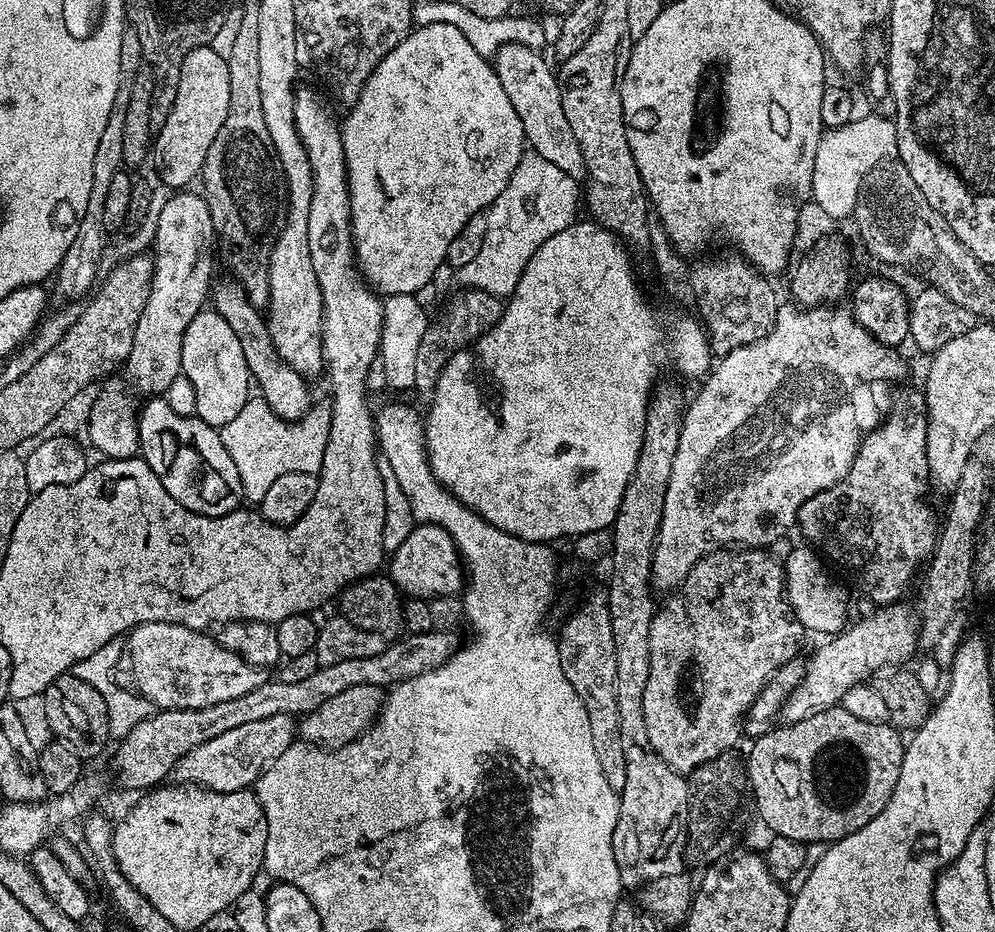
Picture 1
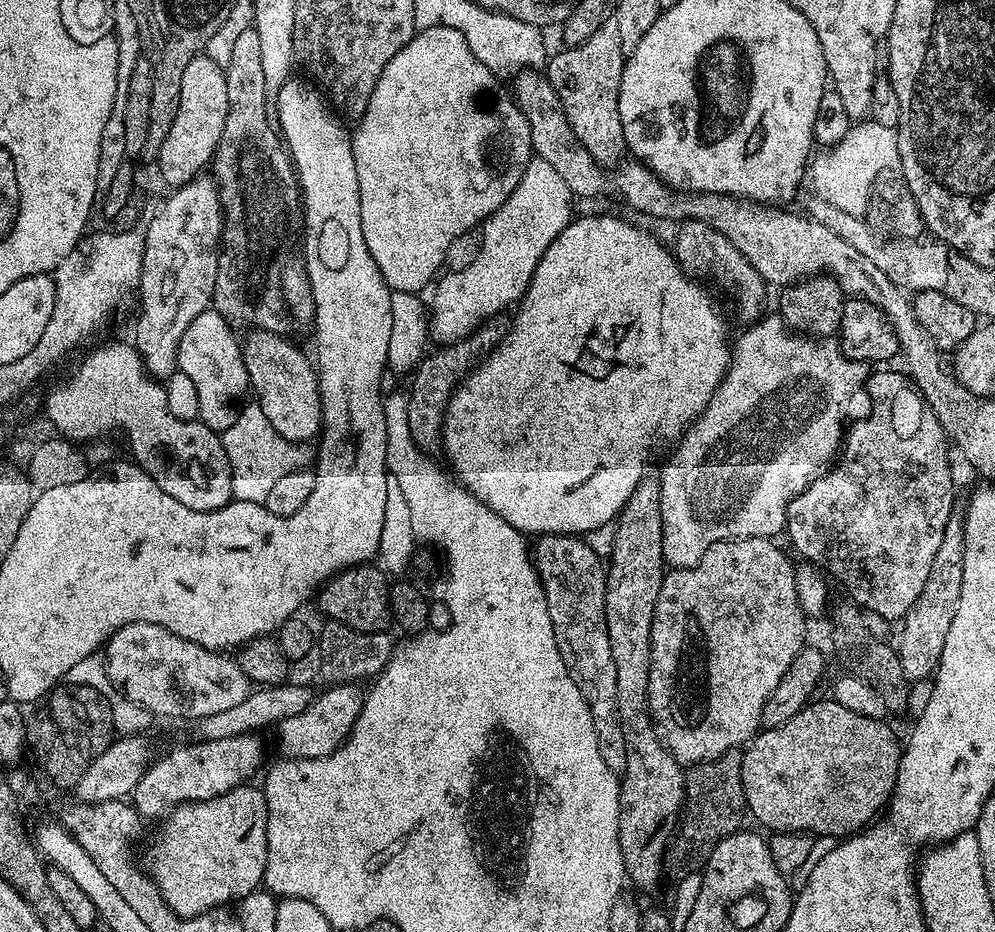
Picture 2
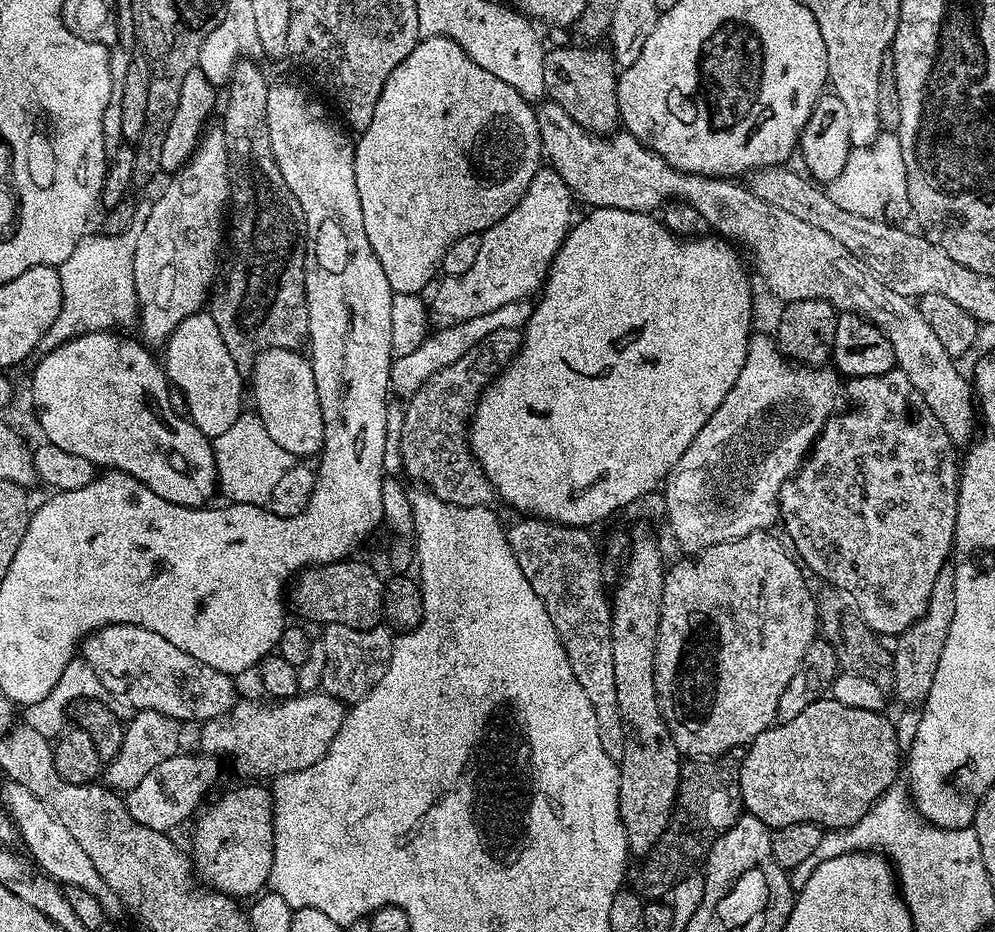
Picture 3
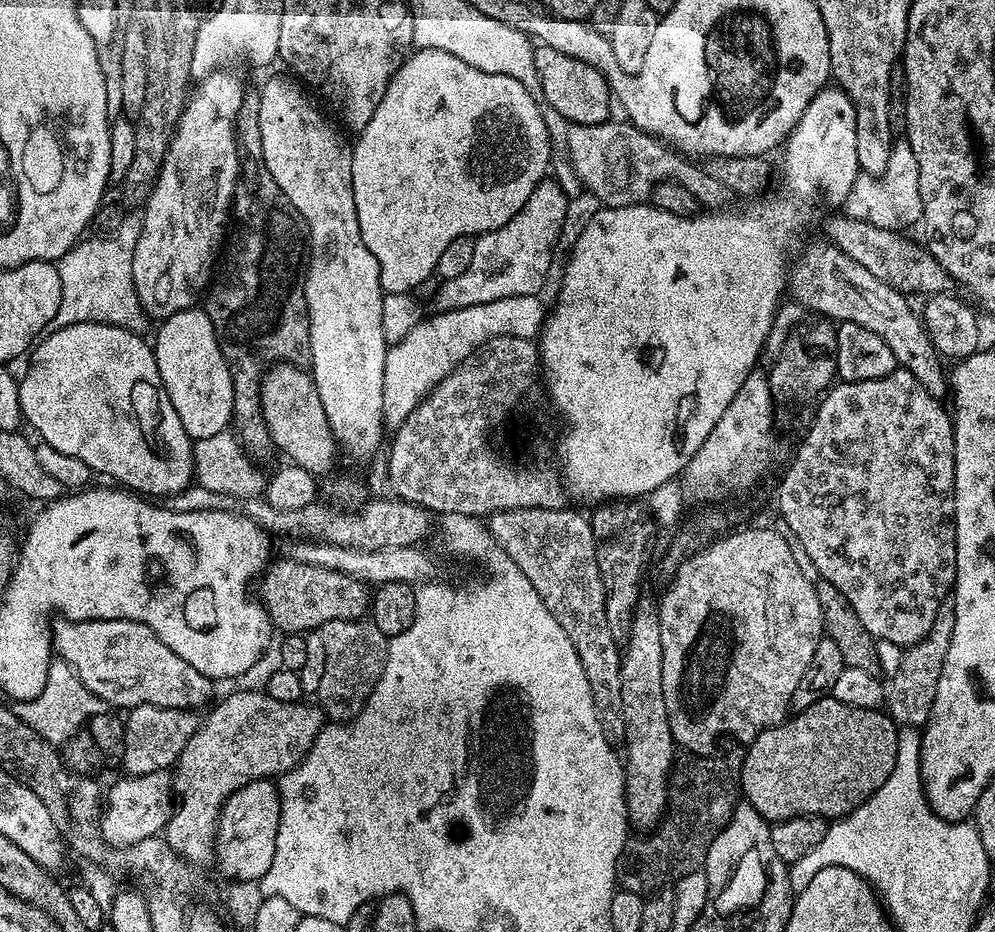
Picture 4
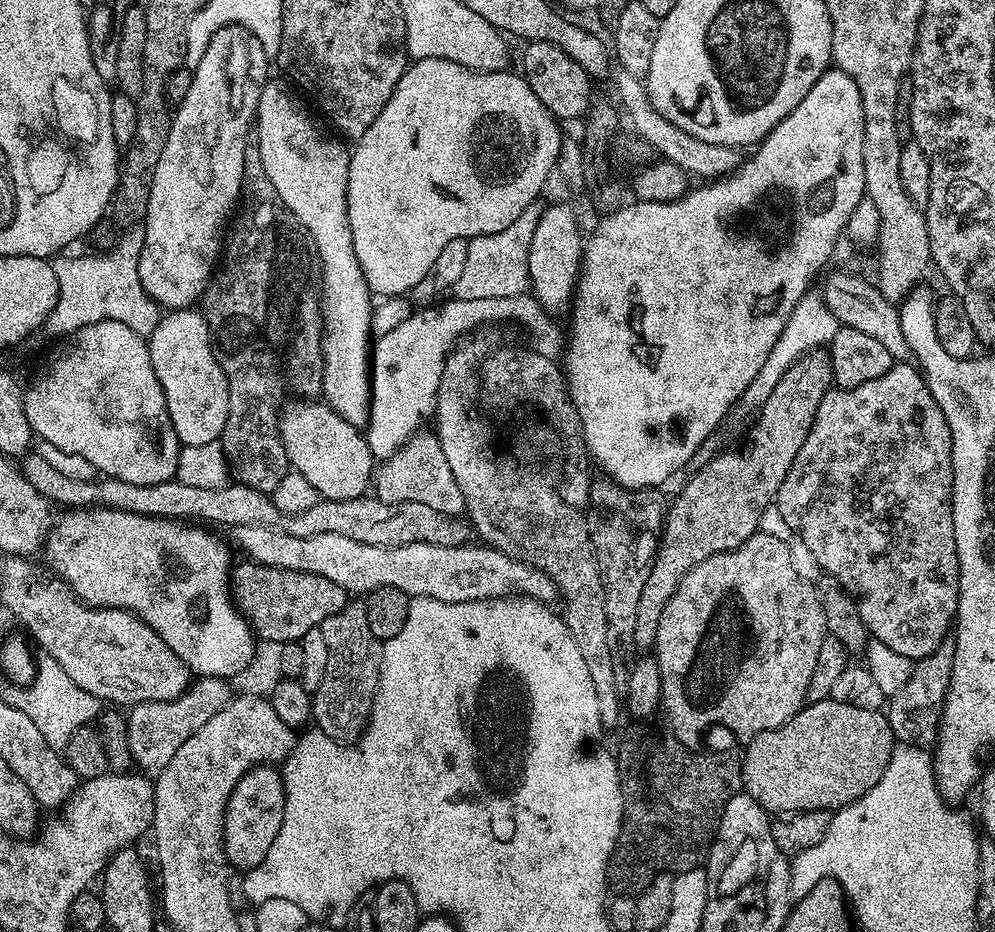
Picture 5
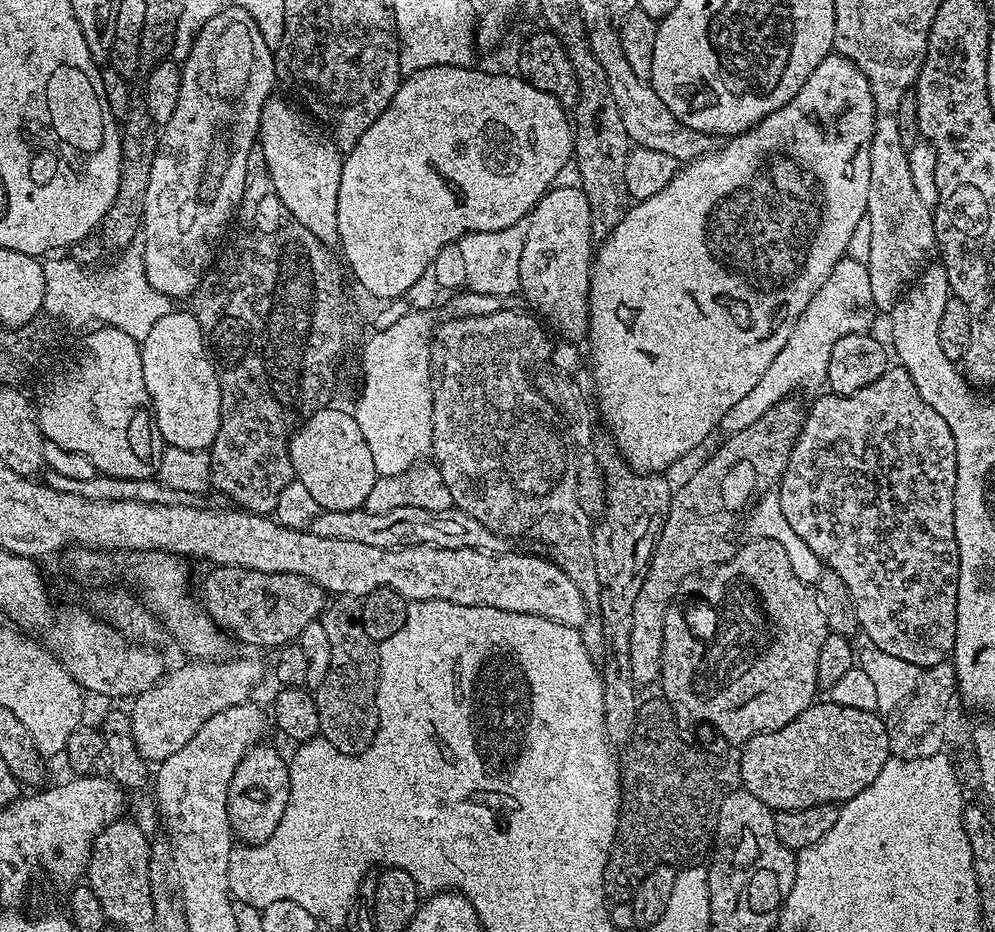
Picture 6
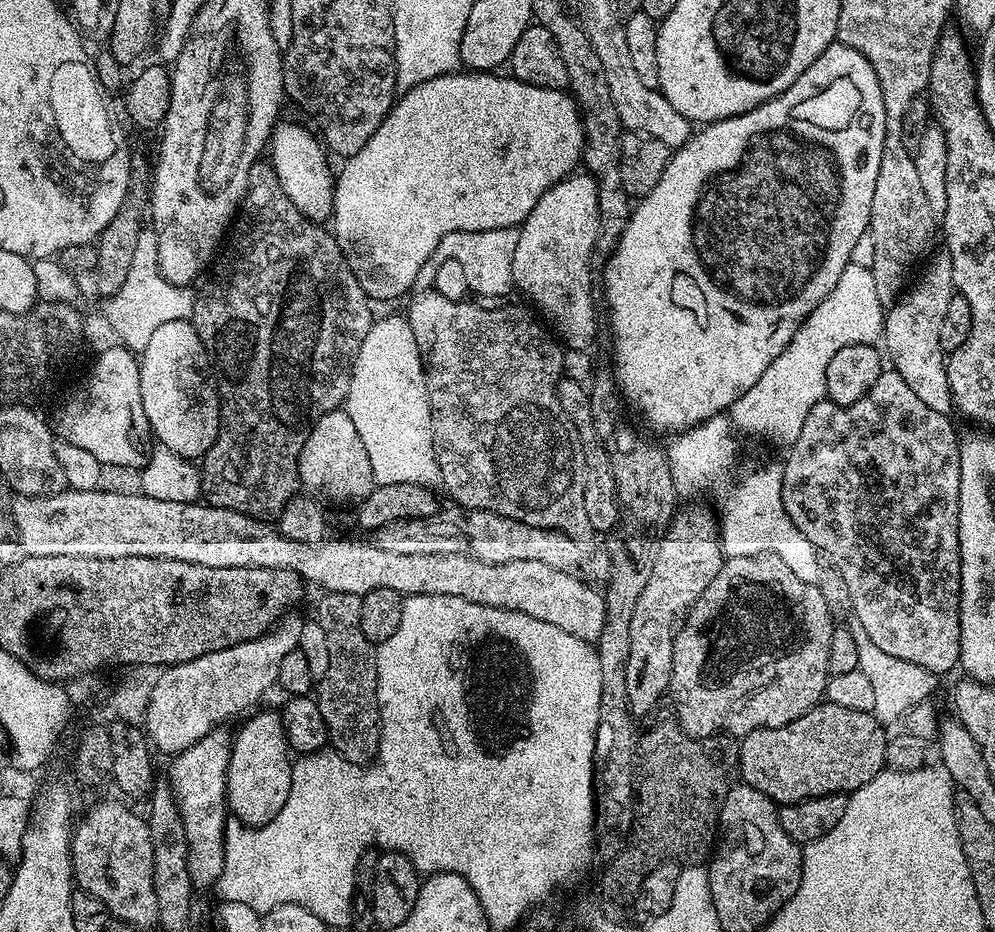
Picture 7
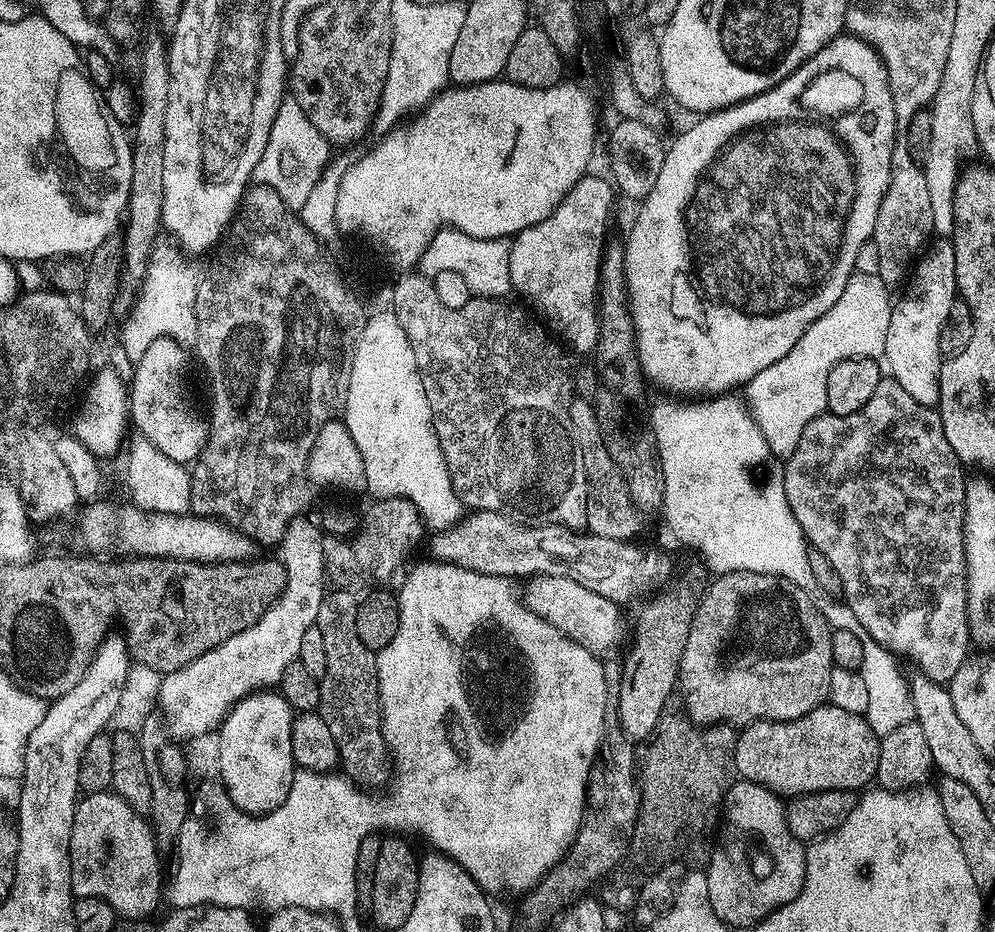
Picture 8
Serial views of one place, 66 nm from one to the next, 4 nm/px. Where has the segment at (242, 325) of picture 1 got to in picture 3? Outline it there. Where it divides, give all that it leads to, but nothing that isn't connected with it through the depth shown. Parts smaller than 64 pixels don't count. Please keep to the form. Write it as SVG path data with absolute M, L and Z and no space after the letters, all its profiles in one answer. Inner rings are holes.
M268 348L265 352L257 354L252 361L250 373L250 400L254 405L254 411L261 422L266 426L266 434L282 446L294 458L315 457L324 447L324 423L322 422L322 406L318 402L318 386L314 386L314 370L311 359L300 357L299 351L291 348Z

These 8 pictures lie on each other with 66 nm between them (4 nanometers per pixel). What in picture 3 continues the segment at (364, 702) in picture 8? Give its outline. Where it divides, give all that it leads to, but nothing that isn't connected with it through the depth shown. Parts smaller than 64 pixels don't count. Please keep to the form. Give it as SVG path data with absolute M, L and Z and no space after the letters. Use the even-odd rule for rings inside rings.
M330 624L323 629L322 639L326 650L326 670L322 670L320 688L334 698L343 700L345 705L357 704L363 696L386 674L386 666L392 657L393 633L387 627L351 628L345 624Z

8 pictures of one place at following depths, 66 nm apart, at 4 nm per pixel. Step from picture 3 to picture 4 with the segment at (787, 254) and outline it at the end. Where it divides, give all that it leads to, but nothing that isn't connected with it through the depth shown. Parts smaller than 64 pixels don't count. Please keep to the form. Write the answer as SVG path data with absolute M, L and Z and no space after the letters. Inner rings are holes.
M631 122L624 124L568 124L564 144L568 147L568 160L576 176L597 196L601 205L625 208L631 204L645 203L659 184L673 182L686 187L699 205L716 210L723 207L731 191L708 174L703 165L673 150L665 141L635 128ZM826 240L822 242L814 242L808 245L799 256L798 260L793 261L790 273L788 290L795 303L801 304L805 309L814 311L821 317L827 318L833 322L858 322L858 326L866 326L866 330L874 330L874 334L878 334L878 338L882 338L882 342L886 342L886 346L890 346L890 350L894 350L894 358L897 365L906 369L910 374L914 374L914 378L918 378L918 382L922 382L924 389L931 396L937 398L943 397L949 391L950 384L946 379L946 372L940 369L942 365L941 357L933 346L928 337L927 330L924 329L924 321L914 309L908 305L909 300L903 293L892 288L888 283L882 282L875 278L870 270L866 270L859 262L855 262L849 255L845 254L839 247Z

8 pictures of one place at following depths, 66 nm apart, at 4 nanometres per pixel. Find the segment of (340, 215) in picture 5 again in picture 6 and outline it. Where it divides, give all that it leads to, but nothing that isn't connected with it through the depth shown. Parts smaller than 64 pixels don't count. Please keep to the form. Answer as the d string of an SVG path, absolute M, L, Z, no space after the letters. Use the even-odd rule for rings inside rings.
M270 98L264 104L258 137L259 151L263 152L266 158L270 178L274 178L274 190L278 190L278 198L282 202L282 206L286 206L286 210L290 210L290 214L294 214L294 218L298 218L298 222L302 222L302 226L306 226L310 230L310 234L314 234L326 245L335 245L340 239L338 186L342 182L344 156L340 147L336 145L327 131L317 127L299 107L291 108L286 101L276 99Z

